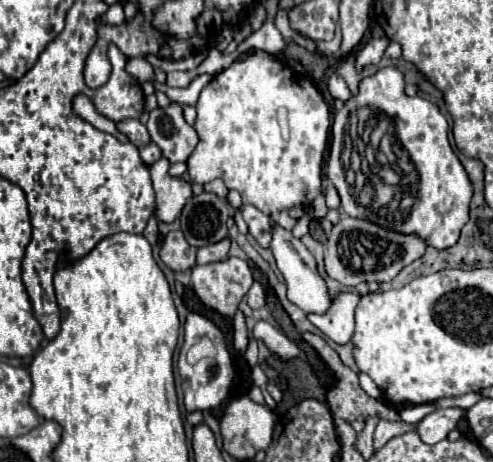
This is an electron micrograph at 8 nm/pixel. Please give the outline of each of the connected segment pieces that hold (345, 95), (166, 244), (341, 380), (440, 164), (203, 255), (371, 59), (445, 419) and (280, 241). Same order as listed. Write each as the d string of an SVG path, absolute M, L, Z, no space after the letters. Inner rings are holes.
M333 74L331 78L329 78L329 94L335 98L335 100L343 100L343 102L347 102L349 98L351 98L351 92L349 92L349 86L345 84L345 80L341 78L341 76L337 76L337 74Z
M173 230L163 238L159 256L173 272L185 272L195 266L195 248L187 244L181 230Z
M305 332L305 334L303 334L303 340L317 350L317 354L321 356L321 360L329 366L329 370L331 370L331 372L335 374L335 378L337 378L335 386L333 386L333 388L327 392L327 396L325 396L325 398L327 398L327 404L329 404L329 408L331 408L331 412L333 412L335 418L343 418L343 420L347 420L347 422L355 422L355 420L363 422L363 420L369 418L369 416L379 416L379 418L385 418L385 420L401 420L399 414L397 414L397 410L395 410L393 406L389 406L389 404L383 402L383 400L375 400L375 398L371 398L369 394L363 392L363 388L359 386L359 376L339 360L337 352L331 350L329 344L327 344L321 336L311 334L311 332Z
M381 68L375 76L361 82L359 94L351 98L333 118L325 172L341 196L341 210L347 216L369 220L399 234L415 234L427 246L435 250L447 250L457 244L461 228L469 222L473 186L457 154L451 150L445 116L429 100L405 96L403 88L405 80L397 68ZM369 112L387 114L393 120L397 138L417 168L417 184L401 184L401 188L391 188L387 198L379 198L375 190L367 194L367 180L363 172L351 168L351 160L365 158L363 146L359 150L359 144L363 144L361 134L365 136L365 114Z
M229 238L217 242L217 244L209 244L197 250L197 264L211 264L211 262L219 262L227 256L229 252Z
M383 36L383 38L373 38L373 40L369 40L369 42L359 50L359 54L357 54L357 58L355 58L357 70L363 70L365 66L371 66L371 64L379 64L381 58L383 58L383 52L385 52L385 48L387 48L387 44L389 44L389 40L387 40L385 36Z
M437 408L431 414L427 414L423 420L417 422L417 434L425 444L437 444L457 426L459 418L463 416L463 410L459 408Z
M271 220L271 234L273 234L271 250L277 260L277 268L281 270L281 274L285 276L285 282L287 282L287 298L307 314L325 314L331 306L331 296L329 296L323 276L317 272L317 262L315 262L313 254L303 246L301 240L297 240L291 234L291 230L281 228L273 220Z

